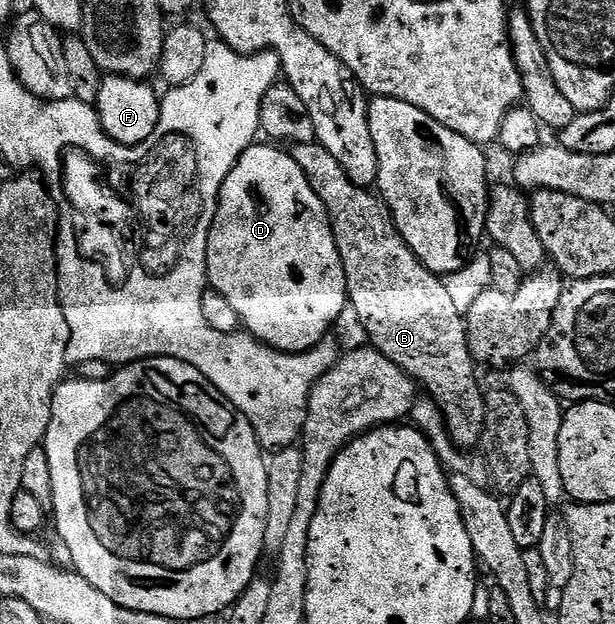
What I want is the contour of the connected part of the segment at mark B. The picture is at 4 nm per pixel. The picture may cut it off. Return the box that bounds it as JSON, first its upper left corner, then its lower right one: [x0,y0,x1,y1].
[290,142,486,449]

